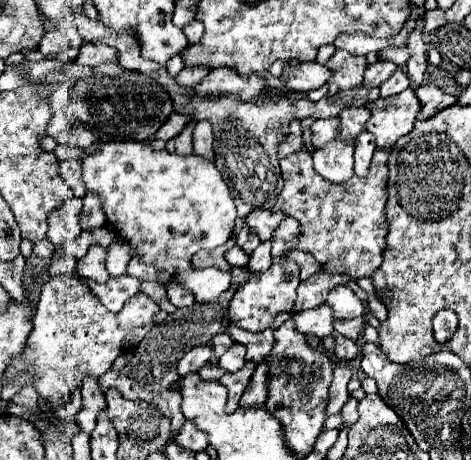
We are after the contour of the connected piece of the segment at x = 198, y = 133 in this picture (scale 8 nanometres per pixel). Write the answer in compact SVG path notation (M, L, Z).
M196 122L194 128L194 152L198 156L206 156L206 158L214 158L212 156L212 128L208 126L208 122Z

